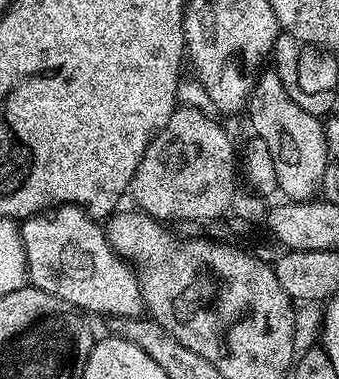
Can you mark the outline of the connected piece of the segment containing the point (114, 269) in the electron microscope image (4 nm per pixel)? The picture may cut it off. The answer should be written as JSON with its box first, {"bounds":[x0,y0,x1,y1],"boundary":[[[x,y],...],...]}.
{"bounds":[20,204,143,320],"boundary":[[[63,204],[41,214],[33,214],[21,223],[20,229],[26,253],[29,285],[56,296],[73,309],[87,315],[111,314],[114,320],[125,320],[137,318],[143,313],[142,287],[138,285],[138,275],[134,267],[112,249],[110,241],[106,238],[103,223],[91,218],[81,206]]]}

